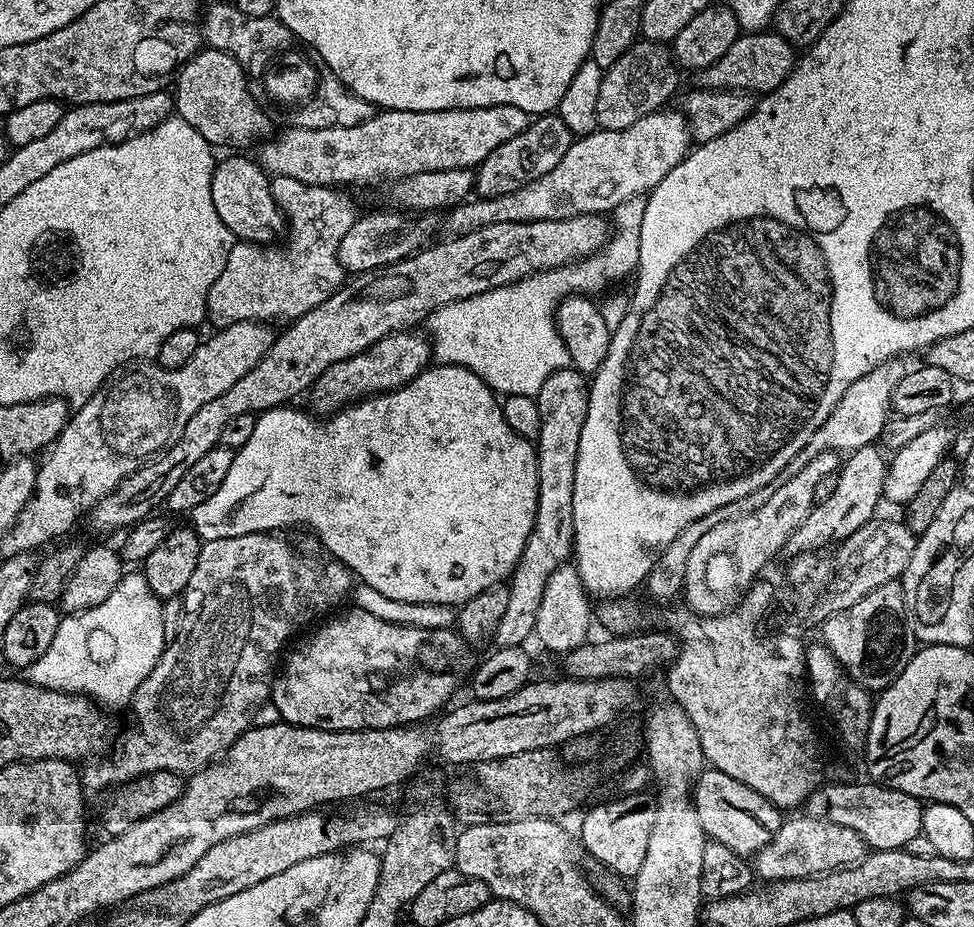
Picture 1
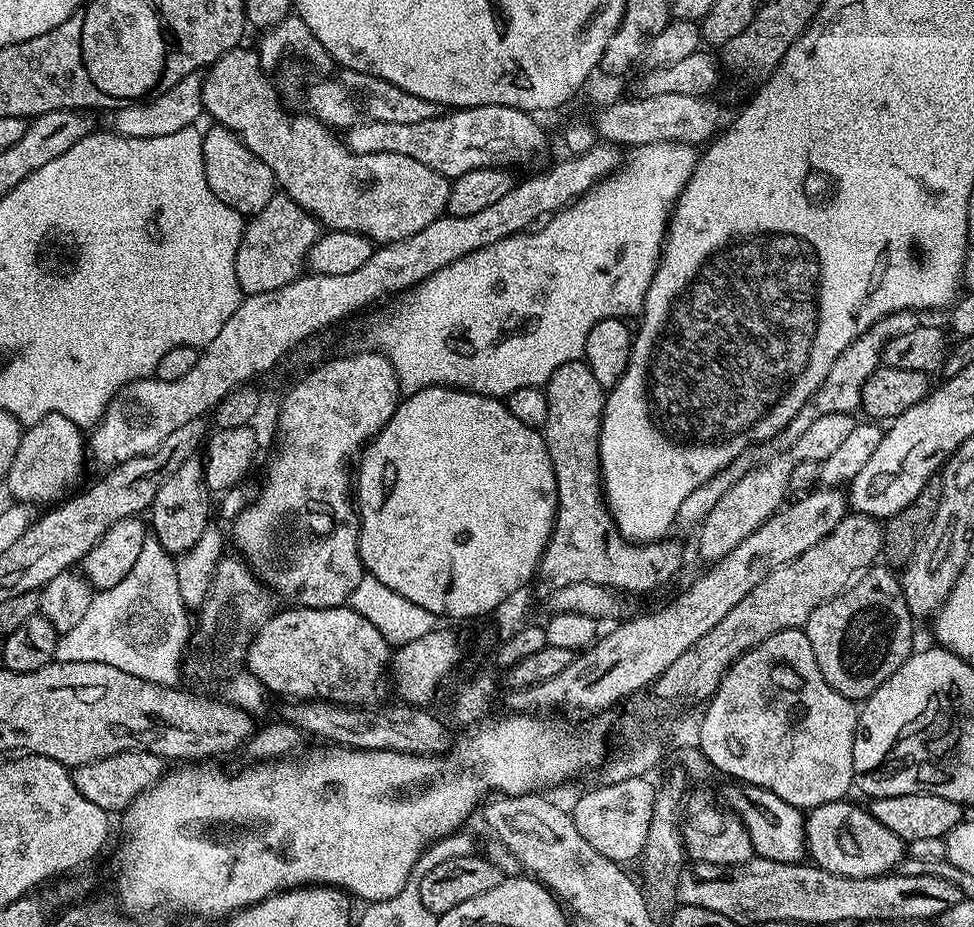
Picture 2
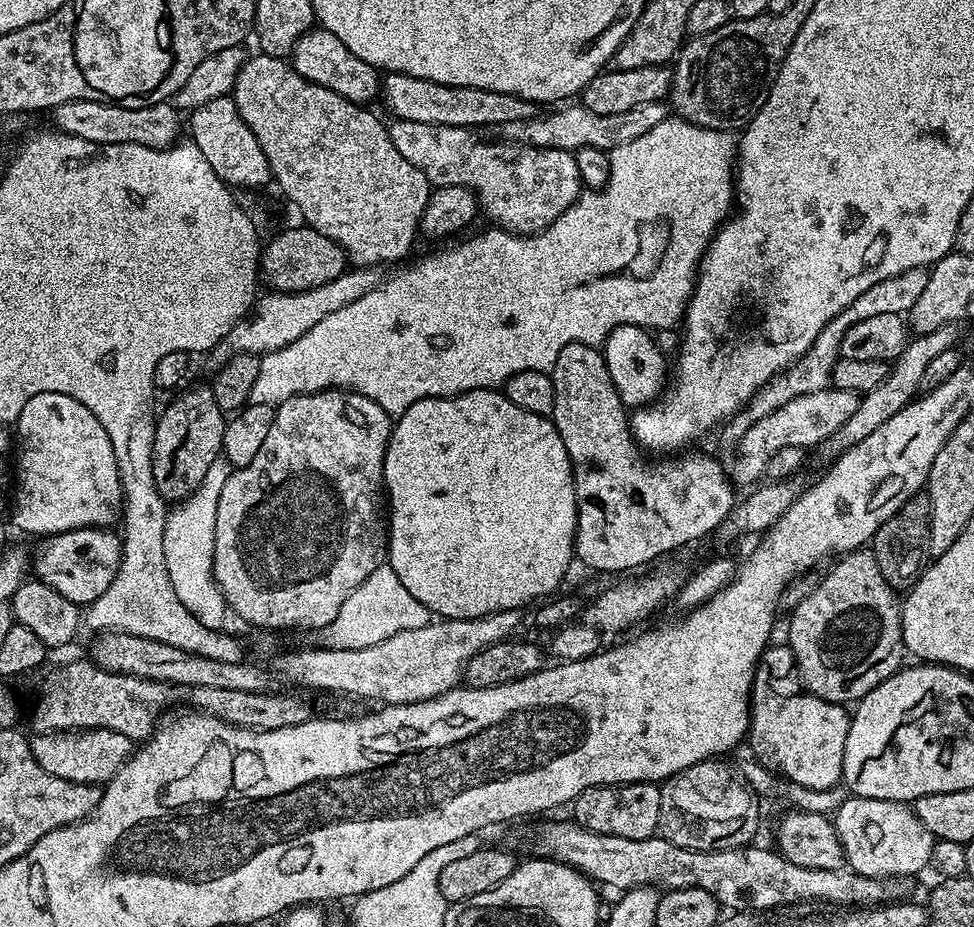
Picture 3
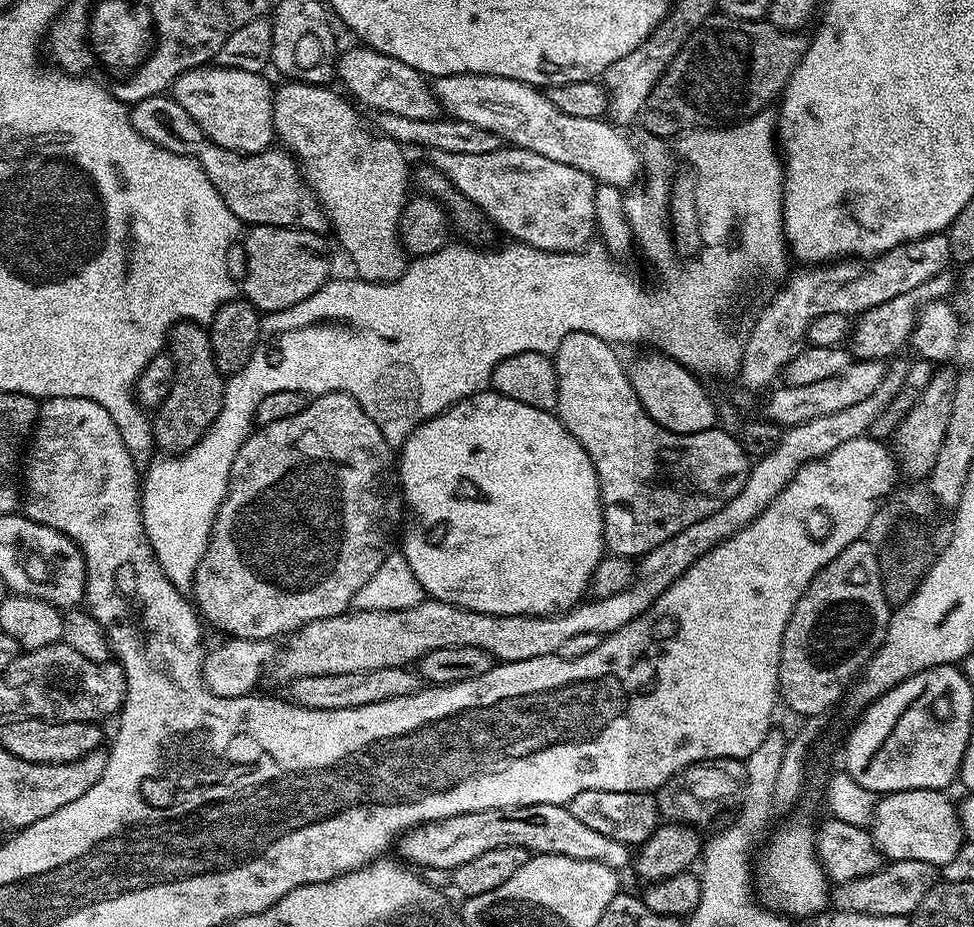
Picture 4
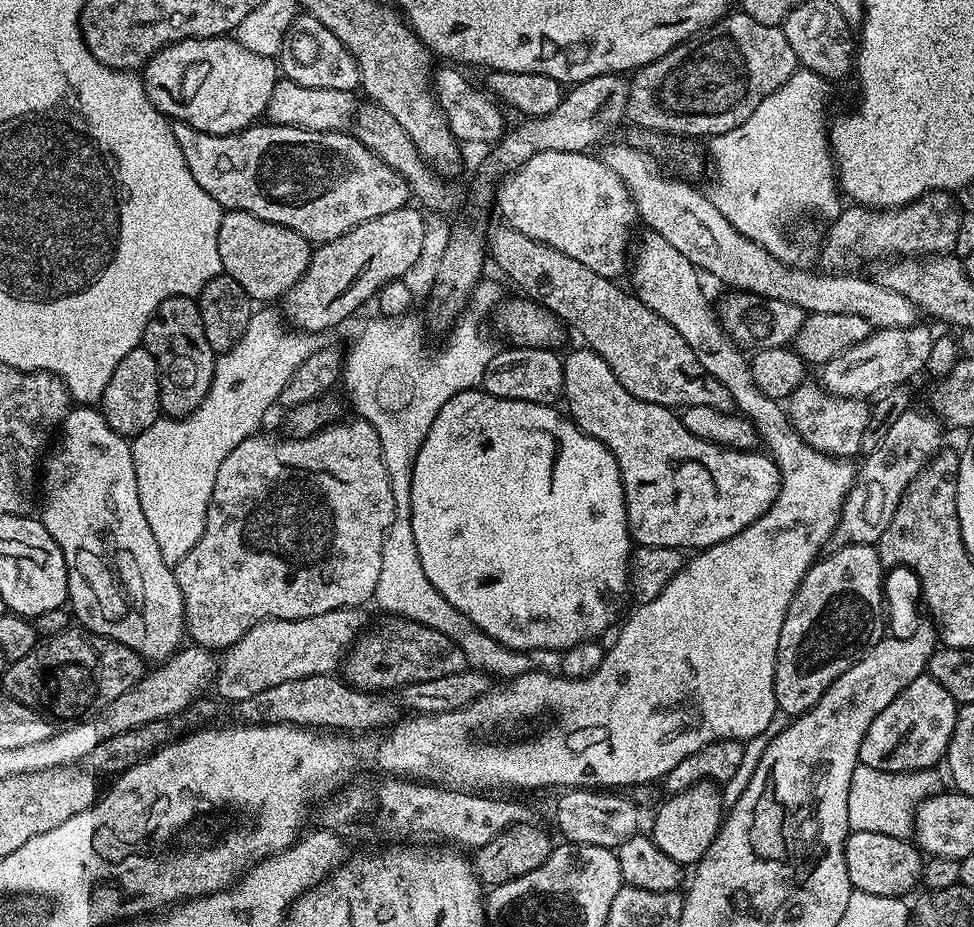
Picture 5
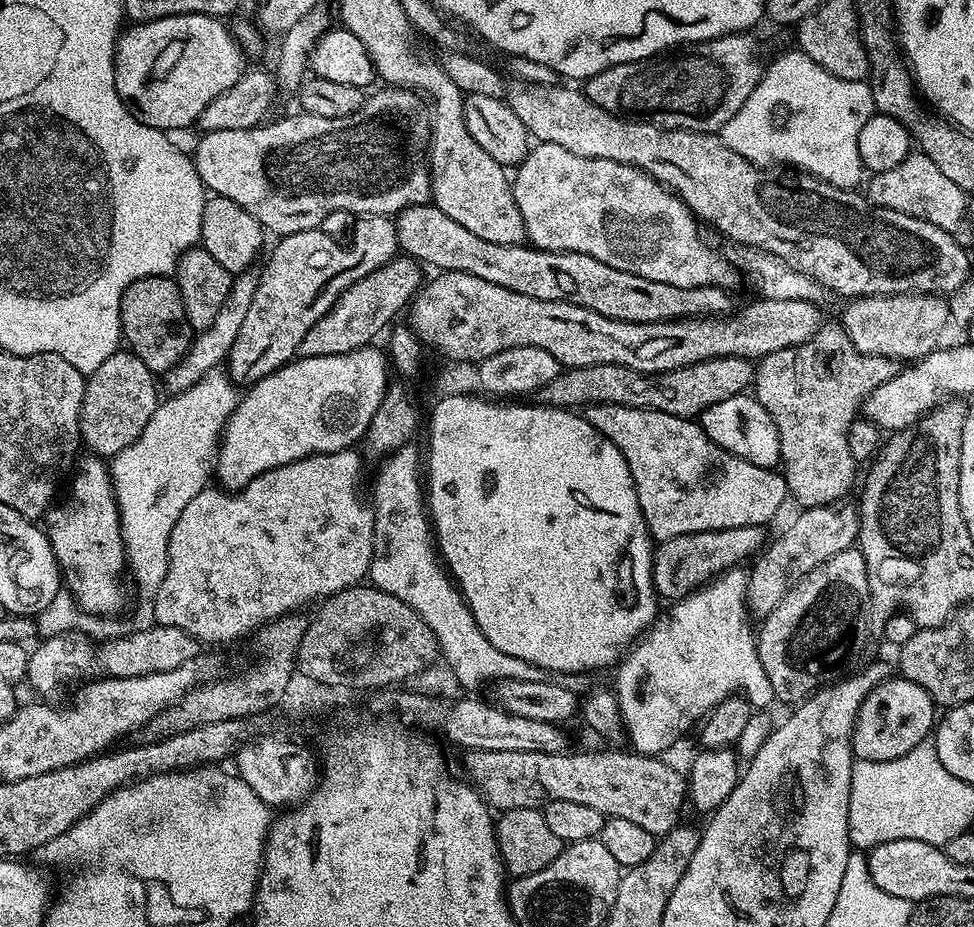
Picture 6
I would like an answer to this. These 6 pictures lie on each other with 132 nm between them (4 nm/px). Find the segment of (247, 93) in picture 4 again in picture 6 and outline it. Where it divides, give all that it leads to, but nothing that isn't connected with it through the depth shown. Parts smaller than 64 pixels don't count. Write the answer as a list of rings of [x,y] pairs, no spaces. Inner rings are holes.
[[[178,14],[136,22],[128,27],[119,33],[116,41],[116,89],[140,121],[151,128],[173,130],[188,128],[191,124],[193,127],[210,102],[228,92],[246,71],[245,53],[240,51],[240,45],[223,19],[206,14]]]

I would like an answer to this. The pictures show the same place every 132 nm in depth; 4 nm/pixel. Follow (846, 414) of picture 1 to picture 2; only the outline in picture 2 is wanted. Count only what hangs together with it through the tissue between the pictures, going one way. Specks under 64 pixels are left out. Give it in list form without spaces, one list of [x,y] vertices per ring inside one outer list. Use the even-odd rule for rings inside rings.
[[[940,310],[895,312],[894,315],[884,317],[875,326],[868,329],[863,337],[855,340],[830,368],[830,374],[811,398],[811,415],[817,417],[826,414],[838,414],[839,412],[855,413],[862,402],[862,386],[866,382],[866,378],[870,378],[870,374],[875,372],[881,363],[885,342],[914,330],[919,324],[932,324],[936,328],[944,328],[946,324],[945,313]]]

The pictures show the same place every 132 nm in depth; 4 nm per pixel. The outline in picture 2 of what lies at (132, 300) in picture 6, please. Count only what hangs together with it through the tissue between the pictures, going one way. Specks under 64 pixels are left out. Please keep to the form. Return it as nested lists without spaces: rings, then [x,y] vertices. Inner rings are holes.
[[[193,458],[182,462],[166,482],[162,482],[162,490],[154,498],[150,509],[150,530],[156,540],[171,552],[173,557],[179,558],[190,551],[198,538],[210,527],[208,515],[214,512],[214,496],[209,492],[204,481],[206,464],[203,459]]]

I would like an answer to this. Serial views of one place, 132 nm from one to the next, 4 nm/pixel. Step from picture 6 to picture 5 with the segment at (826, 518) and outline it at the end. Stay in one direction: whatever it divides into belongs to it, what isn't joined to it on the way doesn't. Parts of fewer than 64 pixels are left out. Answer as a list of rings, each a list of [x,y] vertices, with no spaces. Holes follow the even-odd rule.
[[[909,410],[902,414],[902,418],[890,426],[886,438],[878,442],[878,450],[867,453],[859,461],[861,464],[856,468],[856,481],[844,499],[836,529],[832,531],[830,544],[833,549],[845,548],[847,544],[879,545],[886,526],[890,526],[890,518],[894,518],[894,510],[898,510],[902,494],[913,478],[924,470],[928,461],[940,451],[940,439],[945,432],[941,421],[927,411],[916,411]]]

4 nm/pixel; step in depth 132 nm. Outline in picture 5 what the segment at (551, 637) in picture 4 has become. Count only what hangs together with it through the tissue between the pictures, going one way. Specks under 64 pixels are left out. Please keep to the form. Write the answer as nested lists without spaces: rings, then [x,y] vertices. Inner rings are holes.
[[[359,607],[339,608],[326,614],[314,614],[310,618],[263,620],[255,624],[219,657],[219,699],[235,702],[254,698],[254,694],[262,694],[262,690],[270,690],[270,686],[278,686],[281,682],[335,673],[365,631],[364,616],[360,612],[363,611]]]

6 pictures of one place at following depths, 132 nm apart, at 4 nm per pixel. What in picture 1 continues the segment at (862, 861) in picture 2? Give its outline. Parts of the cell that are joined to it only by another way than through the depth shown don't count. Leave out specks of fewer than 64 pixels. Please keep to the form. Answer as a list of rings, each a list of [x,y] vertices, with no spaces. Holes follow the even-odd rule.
[[[801,814],[793,820],[785,819],[774,838],[770,838],[770,842],[766,842],[766,846],[762,846],[762,850],[756,853],[754,872],[764,882],[801,880],[807,876],[821,876],[823,872],[848,868],[859,862],[864,855],[864,839],[854,834],[854,830],[846,830],[846,826],[834,826],[834,822]]]

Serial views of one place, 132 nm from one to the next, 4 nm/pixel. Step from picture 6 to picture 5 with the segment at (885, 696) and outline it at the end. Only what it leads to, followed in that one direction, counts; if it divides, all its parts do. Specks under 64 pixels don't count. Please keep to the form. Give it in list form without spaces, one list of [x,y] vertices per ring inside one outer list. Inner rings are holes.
[[[925,674],[914,678],[914,682],[910,682],[910,686],[906,686],[906,690],[902,690],[902,694],[898,694],[898,698],[894,698],[894,702],[890,702],[890,706],[886,706],[886,710],[882,710],[874,722],[870,722],[870,730],[866,730],[866,738],[862,738],[860,763],[883,772],[923,772],[935,769],[935,764],[947,757],[957,711],[956,699],[933,676]]]

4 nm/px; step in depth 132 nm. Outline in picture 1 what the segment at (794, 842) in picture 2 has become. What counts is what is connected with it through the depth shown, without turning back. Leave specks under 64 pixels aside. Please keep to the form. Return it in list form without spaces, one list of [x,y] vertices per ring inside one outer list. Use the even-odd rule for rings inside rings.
[[[711,766],[705,767],[696,780],[692,789],[692,805],[696,808],[705,837],[718,841],[722,846],[734,850],[734,854],[745,858],[755,857],[762,846],[774,838],[782,823],[781,809],[762,798],[758,790],[750,790],[750,786]]]

